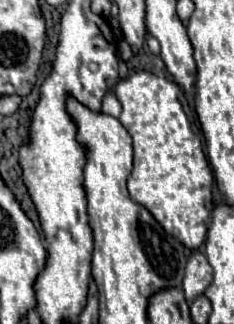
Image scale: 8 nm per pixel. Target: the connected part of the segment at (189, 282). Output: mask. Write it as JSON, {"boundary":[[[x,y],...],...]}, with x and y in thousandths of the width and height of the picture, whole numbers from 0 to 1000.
{"boundary":[[[833,778],[799,809],[791,858],[782,858],[782,895],[799,932],[850,920],[902,870],[910,870],[910,833],[902,815],[885,809],[885,790],[868,778]]]}

